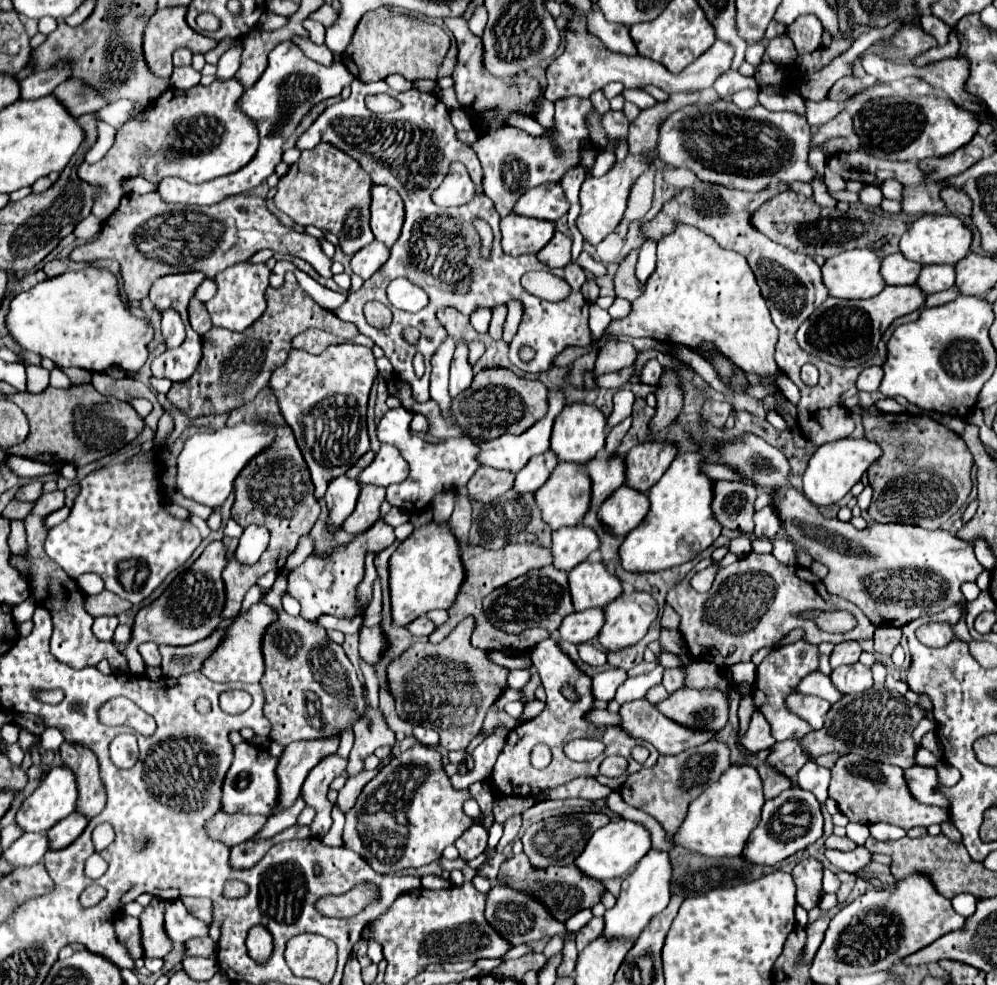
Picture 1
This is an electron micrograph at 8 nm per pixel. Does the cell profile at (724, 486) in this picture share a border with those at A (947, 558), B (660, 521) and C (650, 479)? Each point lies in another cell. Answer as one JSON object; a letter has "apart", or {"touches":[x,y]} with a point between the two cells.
{"A":{"touches":[753,484]},"B":{"touches":[711,508]},"C":"apart"}

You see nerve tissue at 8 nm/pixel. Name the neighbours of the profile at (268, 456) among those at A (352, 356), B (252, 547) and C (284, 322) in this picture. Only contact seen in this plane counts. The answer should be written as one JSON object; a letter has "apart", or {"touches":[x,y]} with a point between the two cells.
{"A":{"touches":[295,441]},"B":{"touches":[265,548]},"C":{"touches":[249,402]}}

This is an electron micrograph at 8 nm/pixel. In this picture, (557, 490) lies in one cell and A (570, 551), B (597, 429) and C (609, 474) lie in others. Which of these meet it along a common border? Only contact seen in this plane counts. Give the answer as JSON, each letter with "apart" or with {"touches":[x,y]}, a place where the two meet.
{"A":{"touches":[564,526]},"B":{"touches":[570,462]},"C":{"touches":[590,484]}}

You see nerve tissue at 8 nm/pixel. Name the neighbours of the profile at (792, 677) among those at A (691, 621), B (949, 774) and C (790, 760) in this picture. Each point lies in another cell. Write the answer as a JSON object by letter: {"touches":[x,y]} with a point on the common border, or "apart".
{"A":{"touches":[809,643]},"B":"apart","C":{"touches":[787,739]}}

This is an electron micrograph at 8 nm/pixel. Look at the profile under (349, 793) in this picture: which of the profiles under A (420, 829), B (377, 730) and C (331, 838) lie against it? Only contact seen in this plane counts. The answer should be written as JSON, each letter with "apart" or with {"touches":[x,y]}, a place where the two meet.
{"A":{"touches":[367,782]},"B":{"touches":[357,774]},"C":{"touches":[339,808]}}

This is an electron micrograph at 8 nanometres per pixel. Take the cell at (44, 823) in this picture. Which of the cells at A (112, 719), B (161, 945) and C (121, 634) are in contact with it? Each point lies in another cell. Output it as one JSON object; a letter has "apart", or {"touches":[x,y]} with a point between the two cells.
{"A":"apart","B":"apart","C":"apart"}

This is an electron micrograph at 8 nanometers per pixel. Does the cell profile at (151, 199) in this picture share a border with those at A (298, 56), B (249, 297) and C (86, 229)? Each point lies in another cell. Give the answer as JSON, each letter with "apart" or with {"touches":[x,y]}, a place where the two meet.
{"A":{"touches":[197,204]},"B":{"touches":[229,266]},"C":{"touches":[98,233]}}

